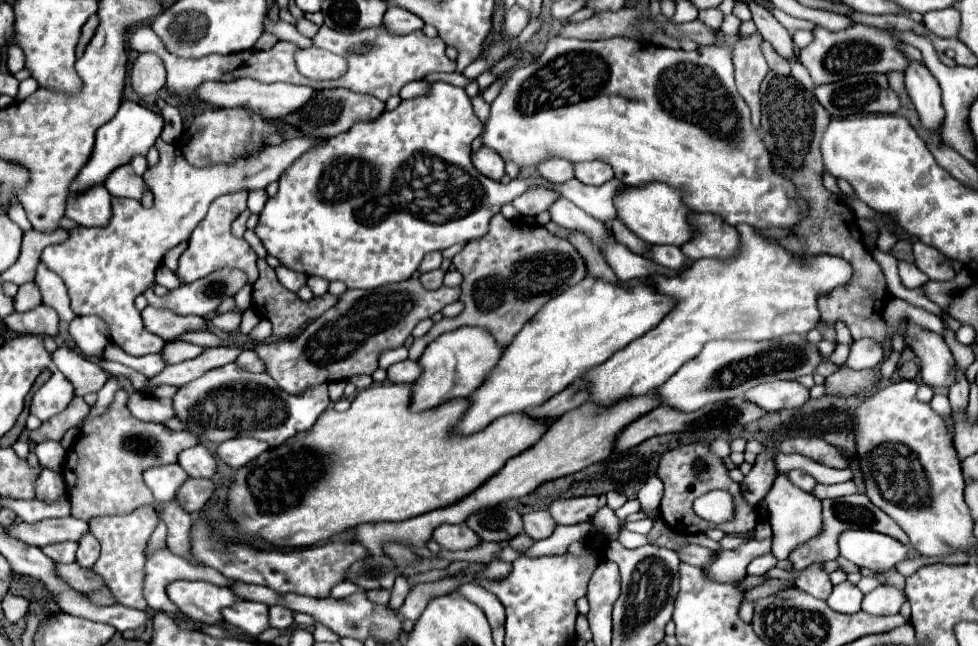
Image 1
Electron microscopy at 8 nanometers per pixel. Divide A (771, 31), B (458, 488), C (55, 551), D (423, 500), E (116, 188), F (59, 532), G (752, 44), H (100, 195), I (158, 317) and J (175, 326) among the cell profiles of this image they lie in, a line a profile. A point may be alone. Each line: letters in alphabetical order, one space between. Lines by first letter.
A
B D
C
E
F
G
H
I J

